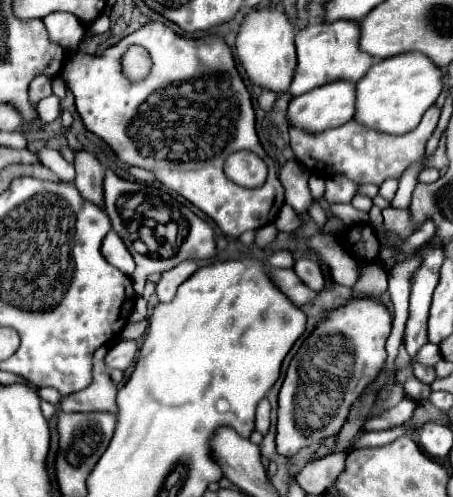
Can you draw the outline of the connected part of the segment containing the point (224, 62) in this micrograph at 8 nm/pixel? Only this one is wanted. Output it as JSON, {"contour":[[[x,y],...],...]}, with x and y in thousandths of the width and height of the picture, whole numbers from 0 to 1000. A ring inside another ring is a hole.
{"contour":[[[331,44],[296,68],[265,80],[256,93],[238,97],[221,113],[199,109],[163,109],[141,141],[137,157],[168,201],[168,225],[181,237],[181,249],[194,266],[225,278],[252,310],[283,334],[305,334],[340,350],[340,358],[371,374],[375,382],[406,394],[433,419],[442,419],[459,439],[468,439],[481,459],[512,479],[525,479],[543,463],[565,463],[605,447],[609,431],[627,410],[627,378],[614,362],[614,338],[605,322],[592,314],[592,362],[570,378],[534,378],[499,358],[490,334],[499,314],[521,302],[552,302],[587,322],[587,306],[574,294],[565,254],[561,254],[561,217],[552,205],[552,189],[521,141],[521,125],[512,117],[508,97],[486,72],[450,72],[437,80],[402,76],[384,60],[375,60],[358,44]],[[287,93],[313,93],[331,121],[336,137],[327,153],[309,165],[287,165],[278,153],[260,149],[260,121]]]}

